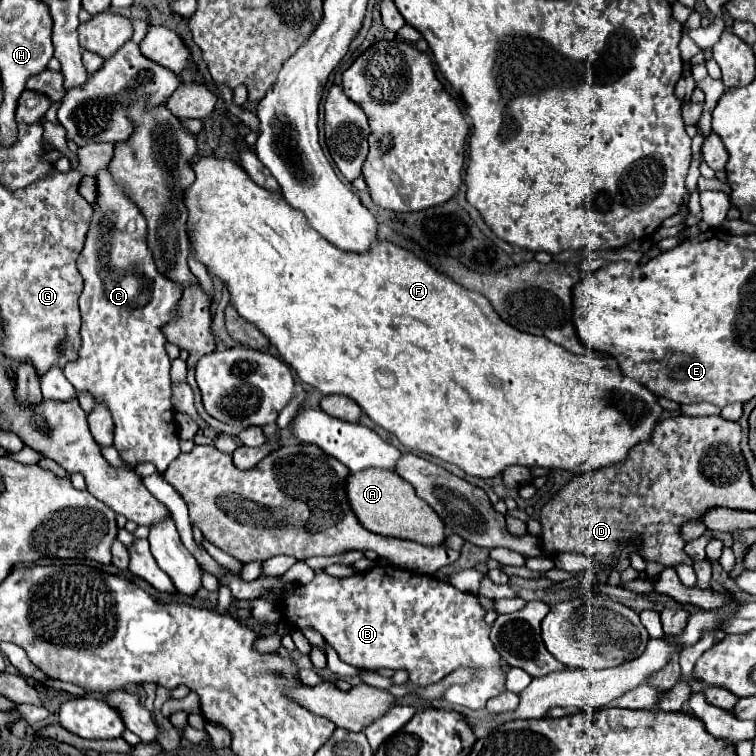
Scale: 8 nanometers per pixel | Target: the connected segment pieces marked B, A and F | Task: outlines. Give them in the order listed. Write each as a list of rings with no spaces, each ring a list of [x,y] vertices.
[[[374,565],[368,571],[354,573],[350,577],[330,577],[326,573],[316,573],[310,583],[300,585],[282,581],[282,577],[278,575],[244,581],[240,571],[230,569],[228,575],[222,577],[222,583],[232,591],[234,599],[258,599],[272,593],[280,601],[286,601],[286,605],[282,605],[282,613],[294,629],[318,631],[344,663],[362,671],[376,671],[378,667],[388,667],[394,671],[404,669],[408,671],[412,683],[426,687],[442,681],[458,667],[468,667],[472,671],[472,681],[466,685],[452,685],[442,695],[442,699],[446,699],[448,703],[464,705],[468,709],[484,709],[490,697],[496,697],[504,691],[506,677],[500,667],[500,655],[494,651],[492,641],[488,639],[490,627],[484,621],[486,611],[480,605],[478,597],[462,593],[450,583],[438,581],[432,575],[420,575],[416,571],[404,571],[392,565]]]
[[[362,469],[350,473],[346,479],[346,497],[358,521],[372,533],[392,535],[398,539],[412,539],[422,545],[444,543],[444,523],[434,509],[424,503],[408,481],[386,469]]]
[[[206,157],[194,163],[194,171],[196,171],[196,181],[184,195],[184,203],[188,207],[188,233],[192,239],[194,255],[222,281],[226,281],[234,309],[246,321],[254,323],[270,339],[270,343],[280,351],[282,359],[296,369],[298,377],[304,383],[318,389],[322,395],[346,395],[354,399],[376,425],[396,435],[404,447],[454,463],[464,473],[482,479],[496,477],[510,465],[590,473],[602,467],[622,463],[634,445],[648,441],[656,423],[660,421],[664,409],[660,407],[658,397],[654,393],[650,395],[650,391],[642,383],[618,371],[616,359],[598,357],[598,355],[572,355],[564,347],[548,341],[546,337],[536,337],[510,327],[508,323],[500,321],[500,317],[496,317],[496,311],[492,309],[492,305],[488,305],[488,299],[482,293],[470,291],[454,283],[444,273],[432,269],[424,259],[416,257],[412,251],[404,247],[394,245],[392,241],[380,239],[380,245],[376,245],[372,253],[364,253],[364,255],[340,253],[334,245],[328,245],[328,241],[324,241],[324,237],[320,237],[320,233],[316,233],[308,225],[308,221],[304,221],[304,215],[298,209],[292,209],[284,201],[284,197],[258,187],[248,177],[248,173],[238,165],[234,165],[230,159]]]

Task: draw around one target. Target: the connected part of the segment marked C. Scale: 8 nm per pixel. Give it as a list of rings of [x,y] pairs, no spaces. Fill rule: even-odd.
[[[102,167],[96,173],[96,203],[92,205],[92,211],[84,249],[78,257],[78,271],[84,279],[84,291],[80,295],[82,349],[80,359],[64,367],[64,375],[76,391],[88,391],[94,399],[108,405],[116,423],[114,447],[126,465],[136,467],[138,463],[152,463],[158,473],[164,473],[180,455],[180,439],[176,437],[175,410],[170,403],[170,359],[162,327],[176,319],[182,287],[156,269],[154,255],[146,243],[146,219],[136,203],[126,195],[124,187],[114,181],[108,167]]]

